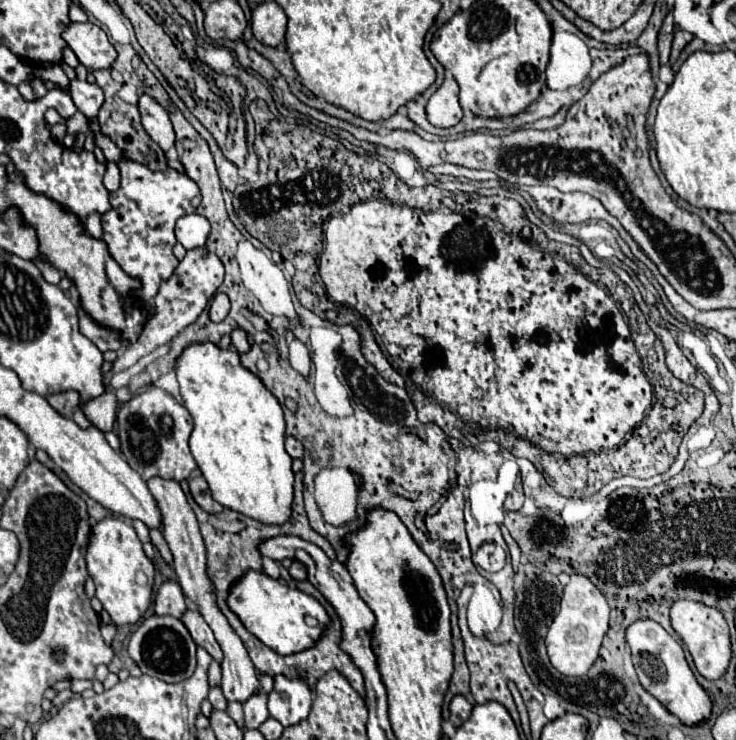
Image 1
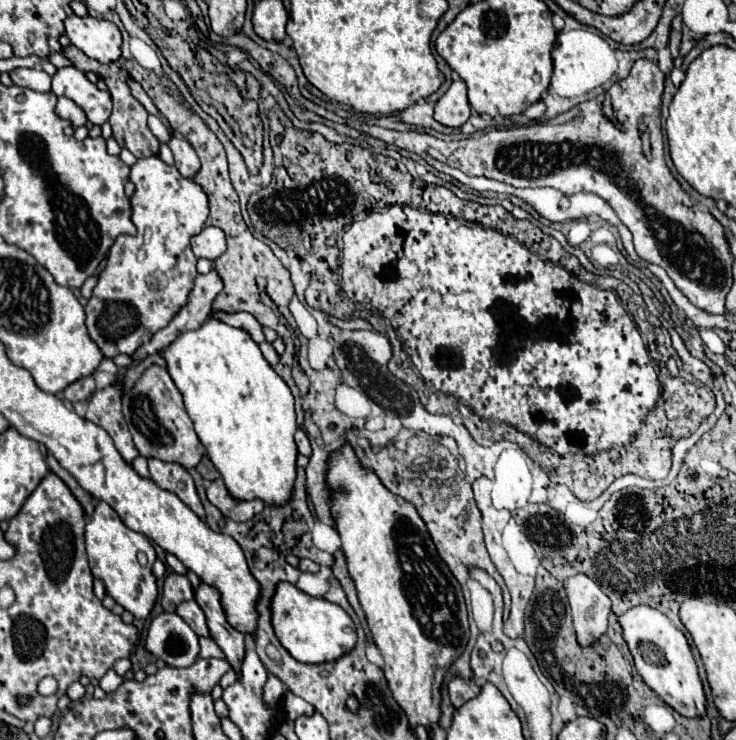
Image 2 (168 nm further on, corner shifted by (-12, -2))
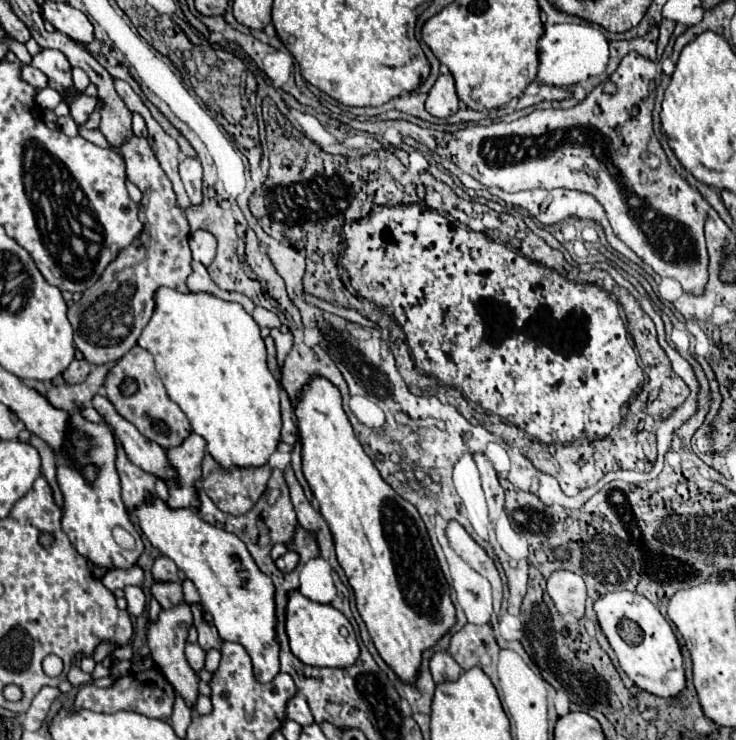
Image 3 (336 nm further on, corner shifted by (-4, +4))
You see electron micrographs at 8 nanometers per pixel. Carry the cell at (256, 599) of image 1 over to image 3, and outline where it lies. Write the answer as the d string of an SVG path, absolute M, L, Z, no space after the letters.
M292 591L288 595L288 607L286 607L286 633L290 639L292 653L306 665L314 667L350 667L356 663L360 655L360 647L356 643L354 629L350 621L332 605L312 603L310 599L304 599L300 591Z

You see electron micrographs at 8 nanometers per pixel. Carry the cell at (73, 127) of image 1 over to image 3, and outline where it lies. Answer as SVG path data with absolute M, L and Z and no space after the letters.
M46 87L46 89L42 89L42 91L36 93L36 103L38 103L42 109L50 109L50 111L52 111L60 101L62 101L60 93L58 93L56 89L52 89L52 87Z

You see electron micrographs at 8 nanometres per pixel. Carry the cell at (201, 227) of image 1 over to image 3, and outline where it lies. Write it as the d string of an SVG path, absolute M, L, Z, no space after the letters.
M208 231L190 233L190 251L194 261L200 261L208 267L216 255L216 237Z

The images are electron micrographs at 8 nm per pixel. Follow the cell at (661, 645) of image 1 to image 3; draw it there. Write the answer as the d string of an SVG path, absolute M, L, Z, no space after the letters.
M614 591L594 603L602 633L614 649L624 673L644 691L658 697L674 697L686 687L682 653L668 621L644 595L632 591Z

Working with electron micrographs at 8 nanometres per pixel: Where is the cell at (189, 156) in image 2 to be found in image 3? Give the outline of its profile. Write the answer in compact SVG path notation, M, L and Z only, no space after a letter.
M182 159L180 161L180 175L186 187L186 193L192 205L202 203L202 165L198 159Z

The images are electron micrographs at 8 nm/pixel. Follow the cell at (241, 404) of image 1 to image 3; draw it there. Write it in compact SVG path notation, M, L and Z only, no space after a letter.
M160 287L154 295L154 301L156 301L156 307L154 307L154 313L152 313L152 319L150 323L146 325L146 329L142 331L140 339L138 339L138 345L144 347L146 351L152 353L154 361L156 361L156 371L160 373L162 377L162 383L168 391L168 397L186 413L190 425L192 425L192 431L202 435L206 439L206 449L208 453L222 465L222 467L260 467L264 463L268 463L268 457L276 451L276 445L280 441L280 429L282 429L282 421L280 421L280 393L278 393L278 381L272 377L272 373L268 371L266 367L266 347L264 347L264 339L260 337L260 327L258 323L254 321L254 317L250 313L246 313L238 303L230 303L230 301L224 301L212 293L204 293L204 291L198 291L198 293L180 293L176 289L170 289L170 287Z

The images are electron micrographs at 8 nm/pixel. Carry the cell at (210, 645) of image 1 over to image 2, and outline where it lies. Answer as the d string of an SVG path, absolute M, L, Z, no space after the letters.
M184 601L178 605L176 613L192 627L192 631L198 637L208 637L208 625L204 621L204 611L200 609L200 605L196 605L196 601Z

